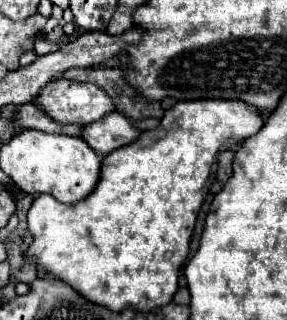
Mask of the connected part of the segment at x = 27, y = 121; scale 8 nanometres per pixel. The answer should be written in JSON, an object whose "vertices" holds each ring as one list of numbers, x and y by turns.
{"vertices":[[33,103,21,105,17,109,17,123,21,123,21,127,29,127,29,129,41,129,41,131,65,131,69,135,79,135,79,127,77,125,59,125,53,119,49,119,43,111]]}

